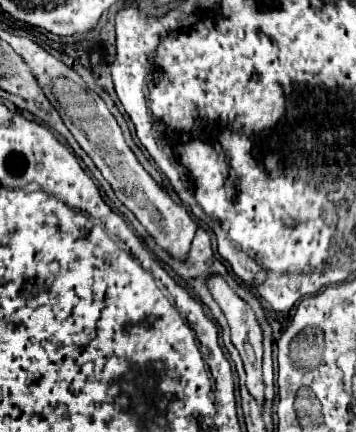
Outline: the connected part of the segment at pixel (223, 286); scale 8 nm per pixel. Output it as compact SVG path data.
M218 275L210 277L210 279L208 279L208 289L210 289L210 293L214 295L216 303L222 307L222 311L224 311L228 323L230 323L232 343L234 343L234 347L238 349L238 353L240 353L240 357L242 357L242 361L244 361L246 387L248 387L250 395L252 395L258 403L262 403L262 401L264 401L264 387L262 387L262 331L260 331L260 325L258 325L258 321L256 321L252 309L248 307L248 303L242 301L242 299L228 287L228 283L226 283L222 277L218 277Z

